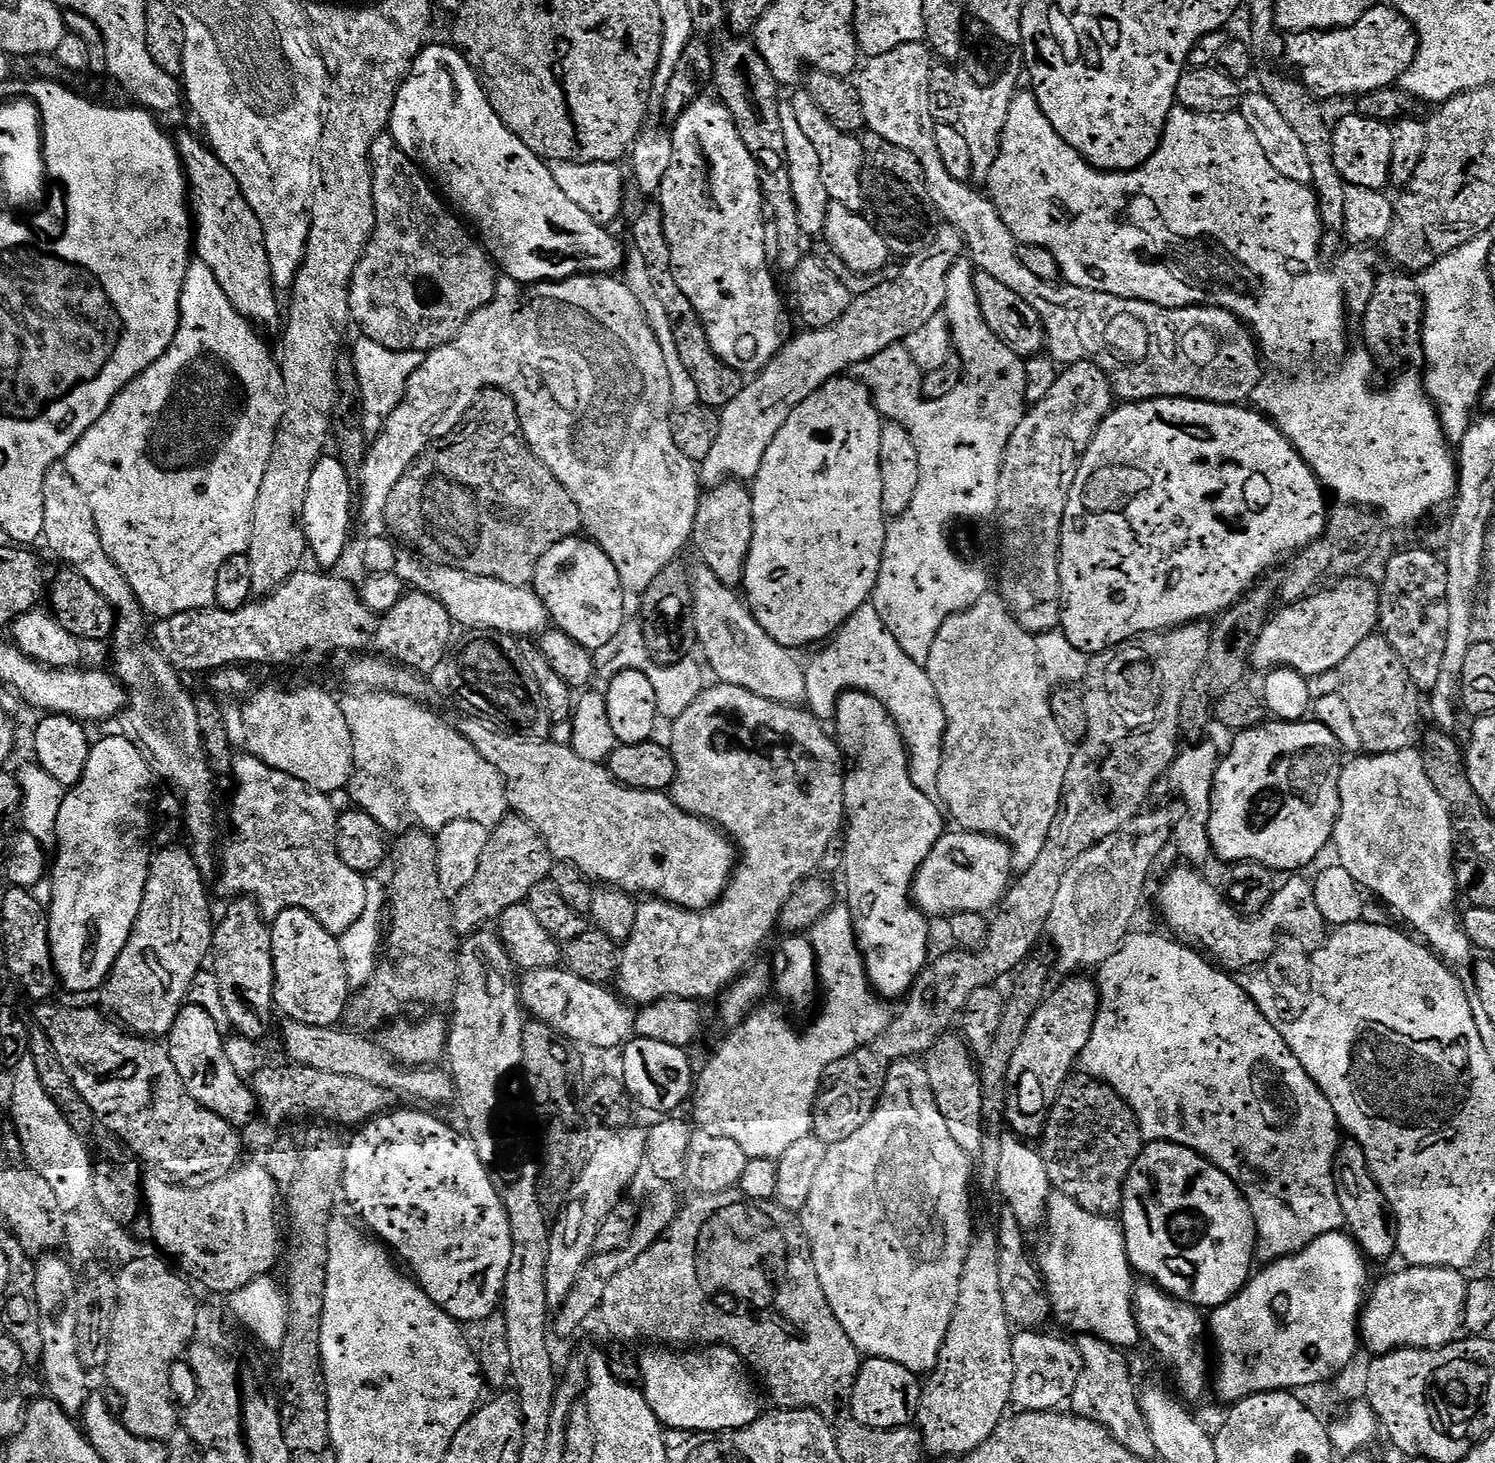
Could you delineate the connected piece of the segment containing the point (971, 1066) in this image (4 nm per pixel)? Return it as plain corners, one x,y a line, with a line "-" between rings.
945,1034
930,1046
930,1050
924,1053
922,1063
926,1070
926,1078
930,1078
930,1090
934,1090
934,1098
938,1102
938,1110
942,1110
942,1118
946,1118
946,1127
950,1130
950,1138
958,1142
958,1146
965,1150
980,1150
982,1148
982,1086
980,1085
980,1073
977,1061
972,1052
964,1042
963,1035

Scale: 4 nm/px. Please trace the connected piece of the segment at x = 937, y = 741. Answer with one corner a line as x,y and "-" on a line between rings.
872,602
863,604
824,647
812,661
807,661
804,669
807,711
824,722
827,716
828,719
835,717
836,703
845,692
855,690
873,696
900,731
904,747
908,749
908,767
914,786
919,792
935,793
946,718
927,671
901,650

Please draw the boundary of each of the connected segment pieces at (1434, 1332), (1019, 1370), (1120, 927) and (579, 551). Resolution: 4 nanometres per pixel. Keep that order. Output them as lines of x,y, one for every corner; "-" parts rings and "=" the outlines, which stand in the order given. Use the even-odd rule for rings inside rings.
1409,1268
1388,1276
1380,1285
1371,1289
1366,1300
1366,1311
1363,1313
1362,1340
1368,1343
1373,1357
1385,1356
1388,1352
1397,1352
1404,1348
1445,1348
1457,1339
1456,1331
1466,1319
1464,1307
1469,1281
1464,1280
1465,1273
1454,1268
=
1020,1330
1012,1338
1014,1382
1012,1404
1021,1412
1050,1412
1071,1397
1074,1386
1084,1369
1080,1351
1070,1339
1043,1336
1040,1330
=
1145,810
1139,816
1135,816
1130,822
1126,822
1126,826
1122,826
1122,830
1118,830
1114,834
1110,834
1110,838
1106,838
1102,842
1098,842
1090,850
1086,850
1086,854
1082,854
1082,858
1078,858
1069,868
1064,871
1062,878
1062,886
1058,886
1058,895
1054,897
1054,910
1050,910
1050,918
1048,919
1048,926
1046,929
1047,939
1052,939
1052,944
1056,947
1056,962
1054,964
1057,968
1060,967
1064,974
1084,974
1087,968
1092,970
1099,969
1101,964
1105,964
1112,955
1120,949
1120,945
1128,939
1130,929
1128,927
1132,924
1132,919
1136,916
1136,911
1140,908
1140,899
1144,896
1144,887
1148,884
1148,875
1152,872
1152,867
1156,864
1156,859
1164,852
1164,847
1173,843
1173,813
1169,812
1151,812
=
573,538
558,542
538,562
534,591
544,603
551,623
574,642
589,650
606,646
619,637
625,623
624,585
620,583
614,562
591,539

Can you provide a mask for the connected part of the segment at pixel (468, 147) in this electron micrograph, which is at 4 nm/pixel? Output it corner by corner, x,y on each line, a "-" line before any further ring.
431,43
421,47
420,55
413,60
412,67
404,83
400,85
400,91
396,93
396,105
392,107
390,135
392,139
396,141
398,147
402,149
405,156
408,157
409,161
415,162
417,165
420,163
426,171
433,172
433,174
440,179
441,185
439,184
439,187
441,189
444,187
445,190
448,191
449,197
447,196
447,199
467,217
470,224
470,219
472,219
473,225
471,224
471,227
478,233
479,239
482,241
489,257
491,257
493,261
498,262
503,275
507,277
507,279
519,280
521,284
527,286
537,282
568,280
572,276
583,276
585,274
615,273
617,271
615,268
620,264
620,248
616,245
615,238
608,233
610,232
609,229
596,224
586,213
579,209
578,205
570,202
569,198
566,198
566,194
559,189
558,182
552,177
551,167
549,167
541,157
534,155
530,149
498,119
496,112
486,98
483,86
479,80
476,79
476,71
468,65
462,53
456,51
455,47
449,46
447,43
445,43
446,45
430,44

